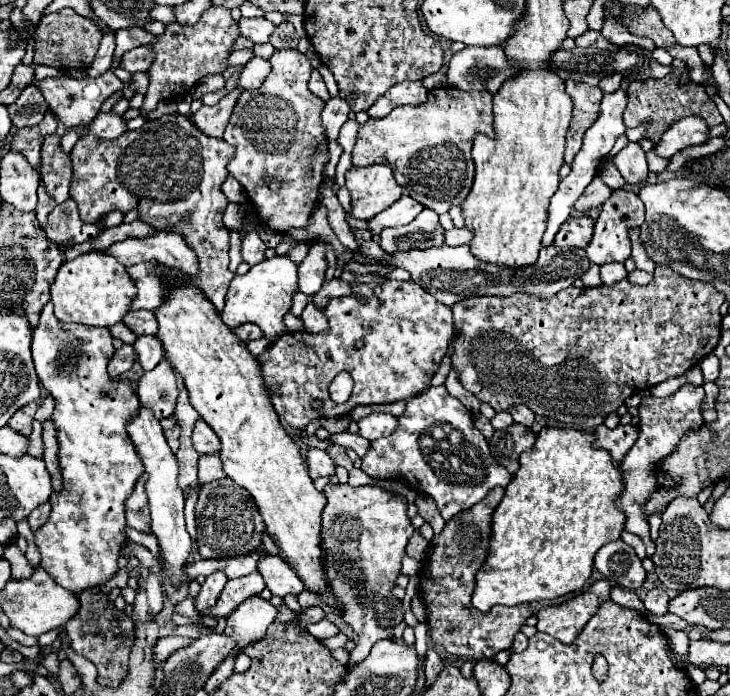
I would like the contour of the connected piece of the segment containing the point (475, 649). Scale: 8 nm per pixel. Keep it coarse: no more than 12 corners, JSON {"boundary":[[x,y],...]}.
{"boundary":[[504,488],[446,522],[424,560],[430,636],[474,660],[510,650],[530,604],[470,600]]}

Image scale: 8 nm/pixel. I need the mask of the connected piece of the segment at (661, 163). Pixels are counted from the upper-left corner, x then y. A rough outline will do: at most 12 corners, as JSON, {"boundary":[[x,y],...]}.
{"boundary":[[654,150],[646,153],[649,172],[665,170],[670,159],[662,158]]}

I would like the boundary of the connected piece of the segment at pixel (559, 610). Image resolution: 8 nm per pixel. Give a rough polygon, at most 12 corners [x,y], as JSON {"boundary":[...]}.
{"boundary":[[598,580],[586,592],[536,614],[538,632],[570,644],[606,598]]}

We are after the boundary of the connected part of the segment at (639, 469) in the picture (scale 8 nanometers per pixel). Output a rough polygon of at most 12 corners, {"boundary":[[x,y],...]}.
{"boundary":[[702,386],[646,398],[640,436],[618,466],[626,530],[652,544],[642,504],[656,464],[704,422]]}

